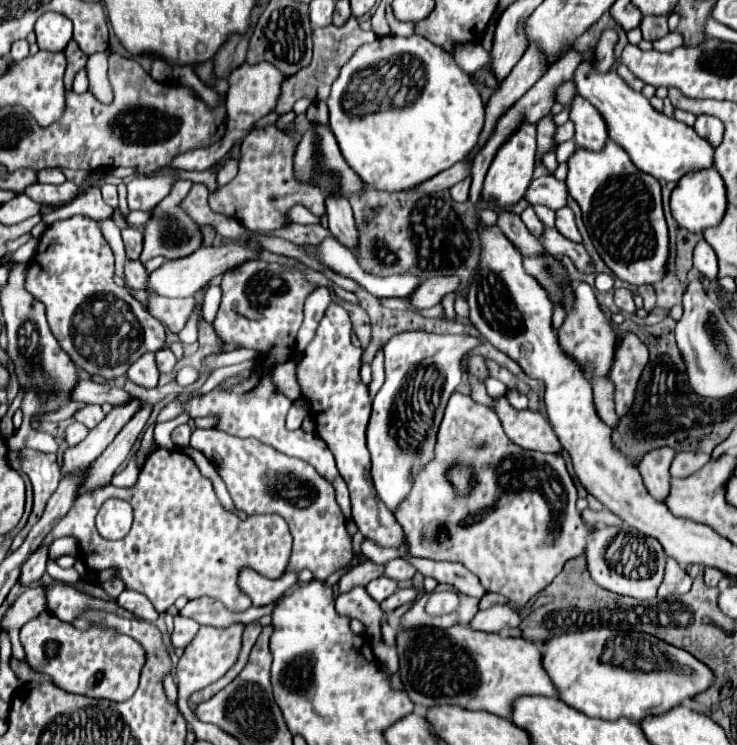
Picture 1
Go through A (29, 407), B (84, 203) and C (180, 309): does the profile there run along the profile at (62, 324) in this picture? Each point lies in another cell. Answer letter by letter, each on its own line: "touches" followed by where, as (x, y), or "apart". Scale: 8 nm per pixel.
A: touches (47, 319)
B: touches (75, 215)
C: touches (156, 318)

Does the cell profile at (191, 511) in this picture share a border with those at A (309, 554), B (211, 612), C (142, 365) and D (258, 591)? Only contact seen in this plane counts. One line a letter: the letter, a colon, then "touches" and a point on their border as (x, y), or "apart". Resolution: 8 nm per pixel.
A: touches (288, 529)
B: touches (221, 602)
C: apart
D: touches (258, 573)

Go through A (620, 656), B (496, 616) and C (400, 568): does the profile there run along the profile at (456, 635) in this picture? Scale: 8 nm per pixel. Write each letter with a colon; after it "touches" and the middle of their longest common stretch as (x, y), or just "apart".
A: touches (548, 672)
B: touches (484, 631)
C: apart

